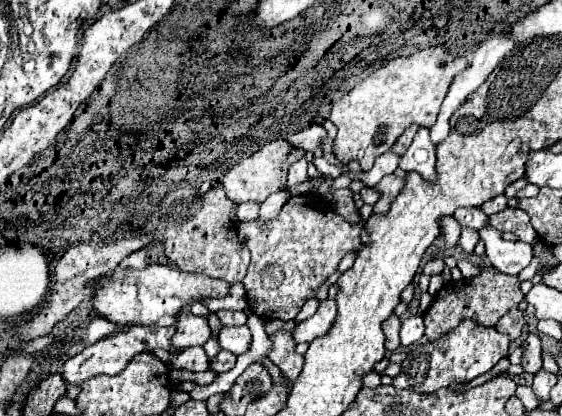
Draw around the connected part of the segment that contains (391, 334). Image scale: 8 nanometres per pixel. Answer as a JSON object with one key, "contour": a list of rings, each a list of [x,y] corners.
{"contour":[[[394,314],[382,324],[382,330],[386,334],[386,350],[388,352],[394,352],[400,346],[400,328],[402,328],[402,322]]]}

